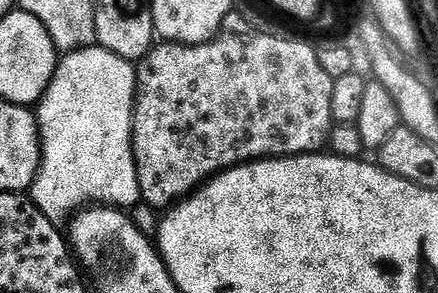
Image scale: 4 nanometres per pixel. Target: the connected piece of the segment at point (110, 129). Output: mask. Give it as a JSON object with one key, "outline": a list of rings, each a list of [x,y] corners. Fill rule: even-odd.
{"outline":[[[99,44],[90,46],[86,50],[73,50],[65,53],[59,59],[56,74],[52,78],[52,83],[49,84],[48,90],[44,97],[38,103],[38,118],[40,121],[40,170],[36,173],[36,179],[32,182],[30,187],[30,197],[36,203],[36,207],[45,213],[48,210],[48,202],[58,202],[50,198],[48,192],[48,184],[74,184],[74,188],[66,188],[66,200],[62,202],[60,208],[54,210],[48,218],[57,224],[64,224],[69,221],[77,212],[91,207],[93,204],[103,204],[113,208],[129,208],[128,206],[141,205],[142,199],[140,197],[140,177],[136,171],[136,152],[132,145],[132,119],[136,108],[138,99],[138,70],[133,63],[128,62],[124,58],[114,56],[114,52],[103,50]]]}

